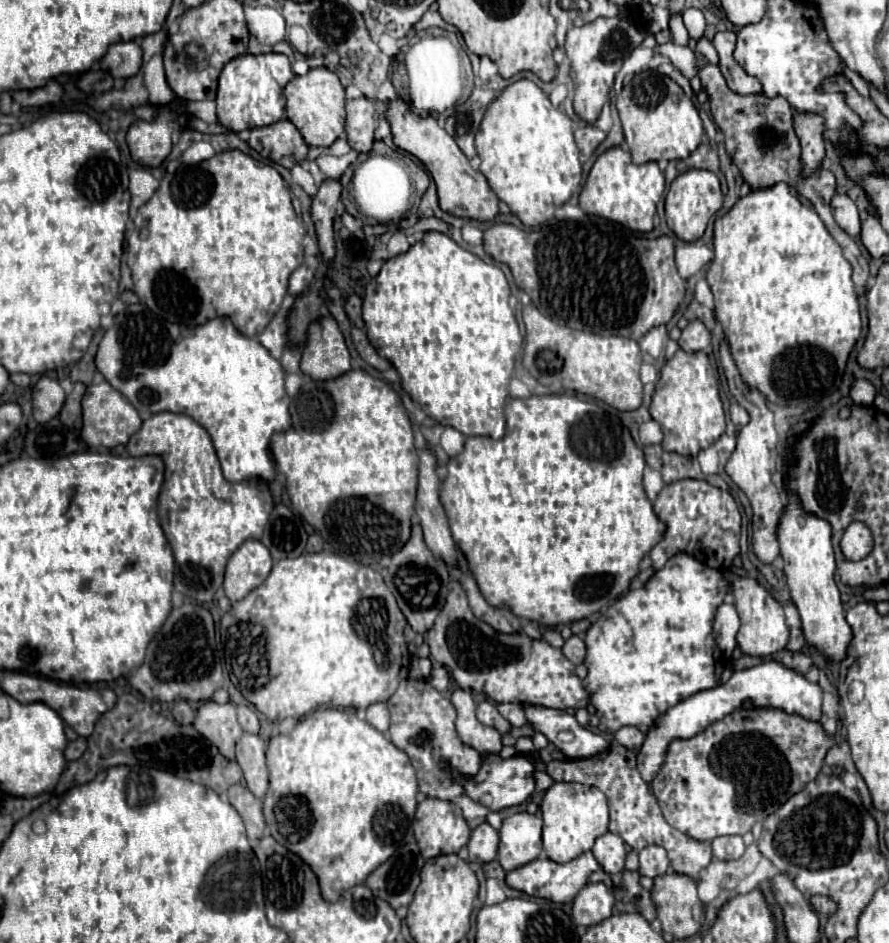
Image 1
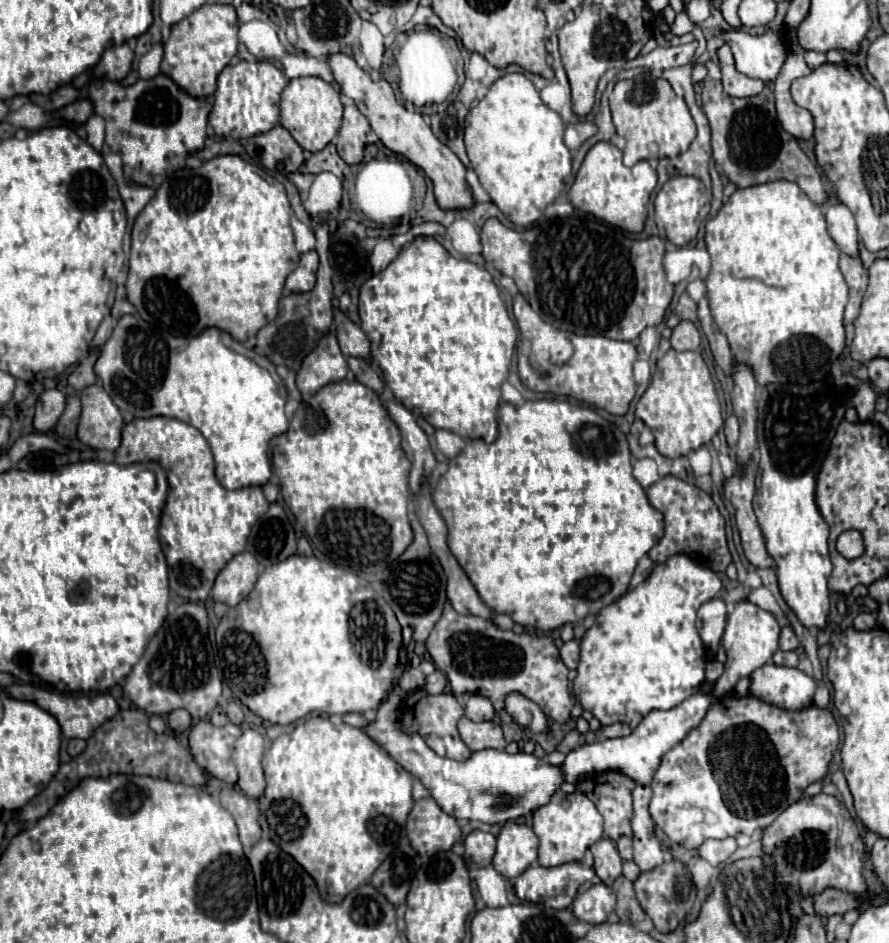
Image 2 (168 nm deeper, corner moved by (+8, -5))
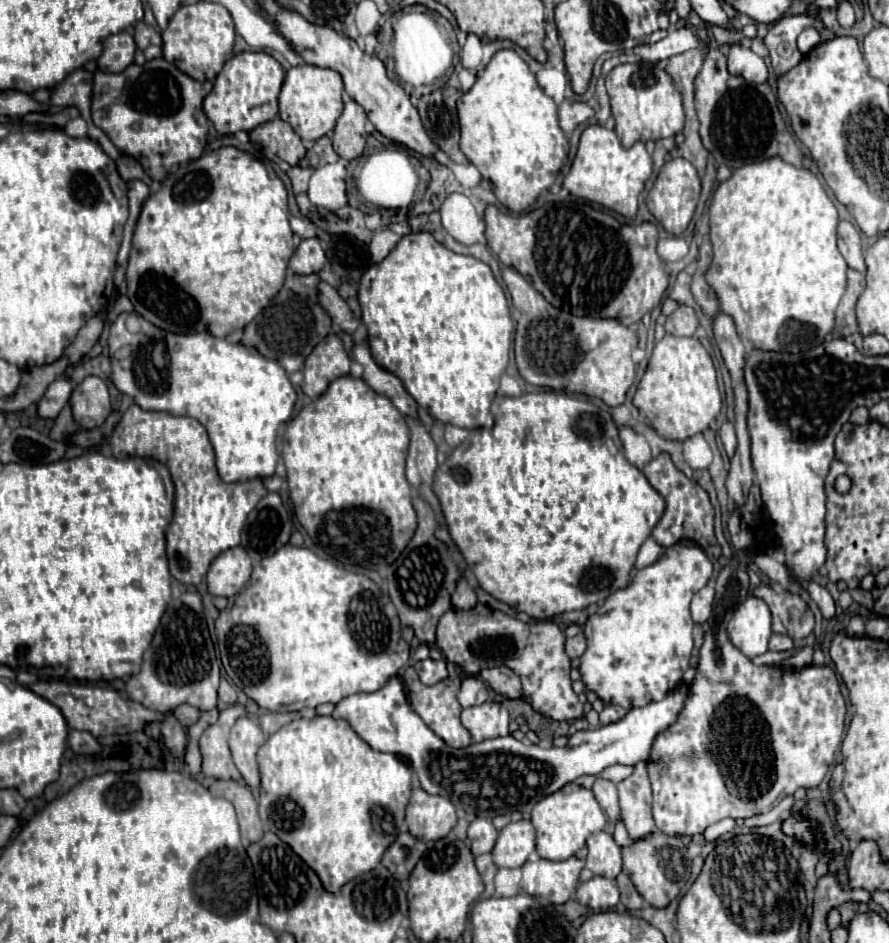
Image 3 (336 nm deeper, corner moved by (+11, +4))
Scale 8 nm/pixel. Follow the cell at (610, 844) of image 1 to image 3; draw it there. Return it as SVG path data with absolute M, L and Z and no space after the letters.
M601 831L587 839L587 869L601 877L617 877L621 873L621 849L613 835Z

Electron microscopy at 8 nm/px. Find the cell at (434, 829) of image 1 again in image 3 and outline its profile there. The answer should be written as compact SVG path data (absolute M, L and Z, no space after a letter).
M413 789L405 821L411 835L423 841L431 841L445 837L455 827L457 813L447 797L429 795L423 789Z

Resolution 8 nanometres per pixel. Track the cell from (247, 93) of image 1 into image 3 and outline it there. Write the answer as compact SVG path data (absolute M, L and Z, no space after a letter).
M255 51L239 53L239 55L235 55L233 59L229 59L223 65L223 71L217 75L213 91L203 101L203 111L209 117L209 121L213 123L213 127L221 135L229 135L229 133L233 135L237 131L253 131L257 125L267 123L267 121L271 121L271 119L277 117L277 113L279 113L277 111L277 97L279 97L283 79L285 79L285 71L283 71L283 67L271 55L261 53L261 51L259 53L255 53Z

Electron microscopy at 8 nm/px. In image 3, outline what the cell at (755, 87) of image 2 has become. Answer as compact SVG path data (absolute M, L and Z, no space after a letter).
M733 45L729 49L729 73L739 75L751 83L765 83L769 75L765 61L741 45Z

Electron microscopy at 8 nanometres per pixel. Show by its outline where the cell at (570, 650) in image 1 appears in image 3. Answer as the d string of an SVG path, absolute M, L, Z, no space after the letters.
M579 633L579 635L571 637L571 639L567 639L565 651L567 651L569 657L581 657L583 651L585 651L585 635Z

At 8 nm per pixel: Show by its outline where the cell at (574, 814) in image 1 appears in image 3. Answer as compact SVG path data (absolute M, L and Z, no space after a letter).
M567 783L563 789L543 797L531 811L531 823L537 831L537 853L549 861L565 861L575 855L589 835L603 831L607 823L605 811L599 807L591 789L579 787L575 783Z

